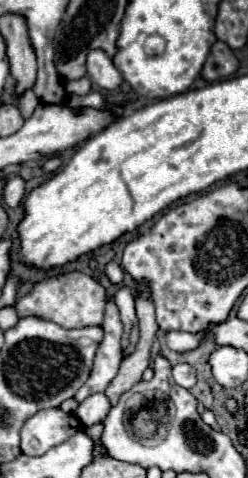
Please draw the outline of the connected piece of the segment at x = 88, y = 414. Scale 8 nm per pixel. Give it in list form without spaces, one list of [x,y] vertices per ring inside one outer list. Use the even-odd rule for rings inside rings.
[[[92,394],[90,398],[86,398],[86,402],[82,402],[76,410],[76,416],[80,418],[80,422],[84,426],[90,426],[94,422],[100,422],[106,418],[110,410],[110,402],[104,394]]]

